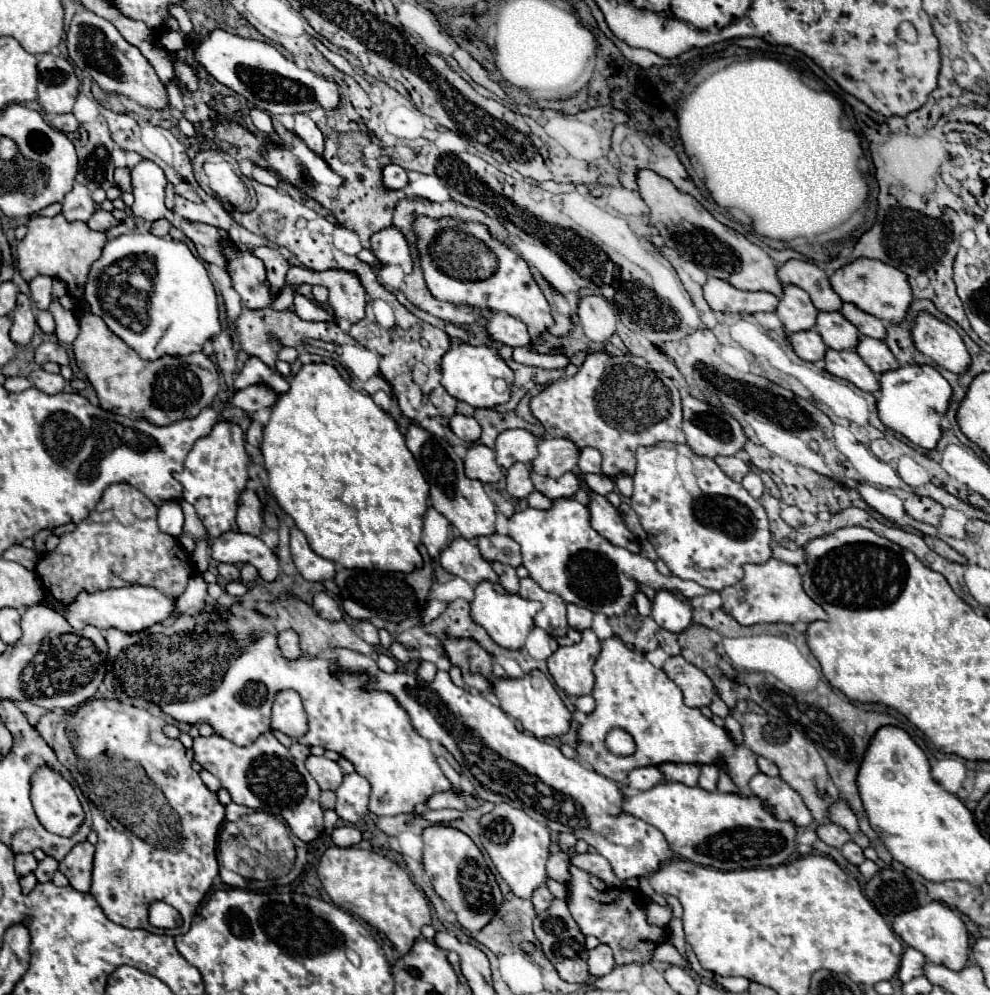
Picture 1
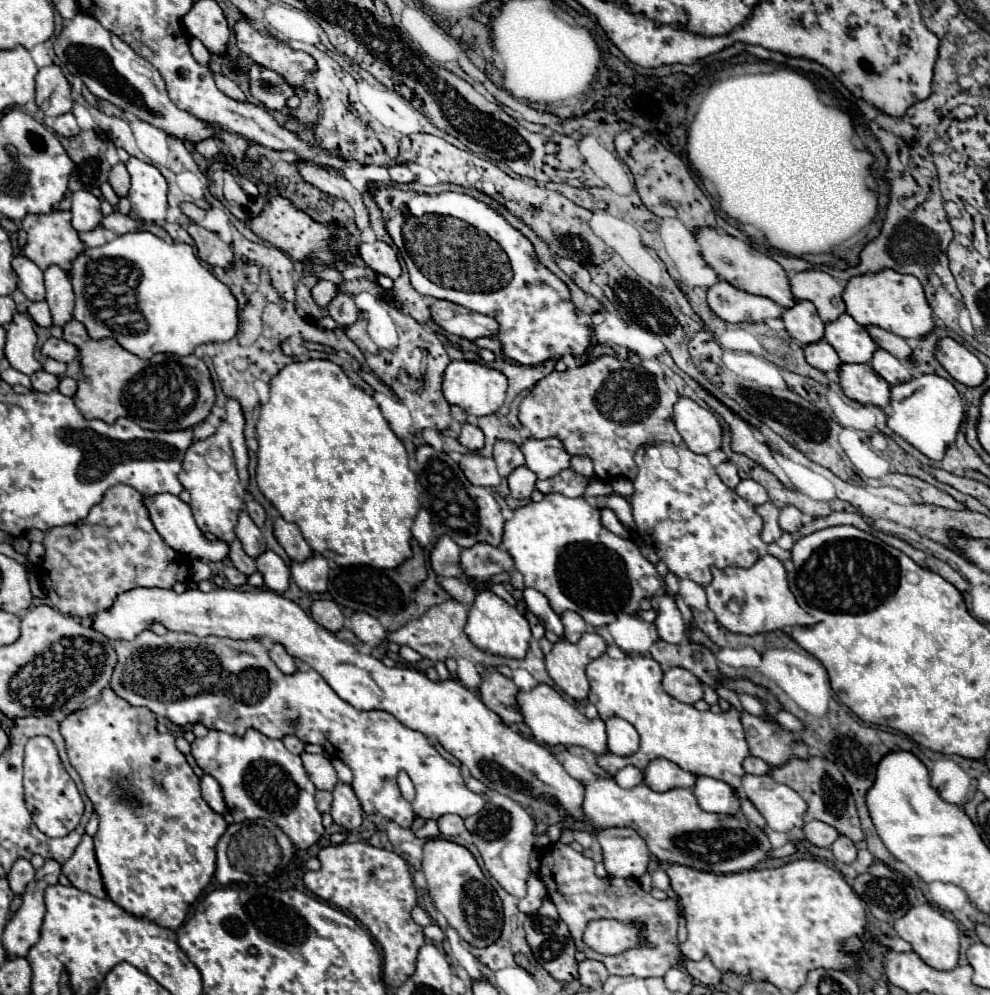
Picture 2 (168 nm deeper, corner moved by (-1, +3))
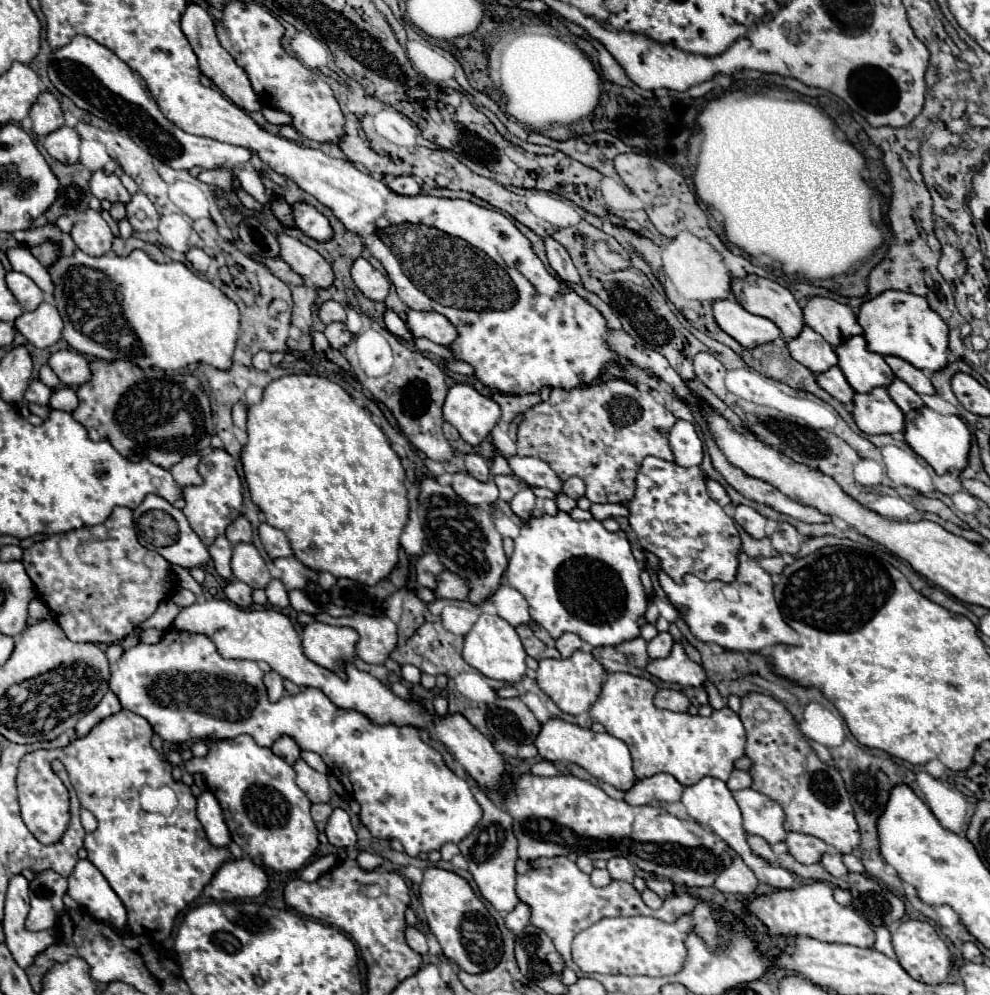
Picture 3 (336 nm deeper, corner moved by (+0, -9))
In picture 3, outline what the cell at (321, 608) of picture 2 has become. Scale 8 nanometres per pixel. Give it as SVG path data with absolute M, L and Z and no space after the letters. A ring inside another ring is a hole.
M311 622L303 628L303 652L315 664L335 672L345 680L345 662L355 658L355 644L359 634L353 628L329 626L321 622Z

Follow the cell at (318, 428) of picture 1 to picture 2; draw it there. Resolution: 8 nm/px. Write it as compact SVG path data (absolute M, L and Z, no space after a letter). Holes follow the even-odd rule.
M306 360L306 362L292 362L284 366L278 376L270 382L270 400L260 406L260 418L256 422L256 436L258 436L258 468L256 468L256 480L260 492L278 508L282 518L286 522L292 522L300 528L304 540L310 544L310 548L324 556L334 560L340 566L371 566L378 569L398 568L412 556L410 548L410 526L414 524L414 518L420 510L420 492L418 492L418 478L410 470L408 464L408 452L402 444L402 440L394 434L394 430L384 420L378 404L372 396L368 396L364 390L354 386L348 376L342 372L342 368L328 360Z

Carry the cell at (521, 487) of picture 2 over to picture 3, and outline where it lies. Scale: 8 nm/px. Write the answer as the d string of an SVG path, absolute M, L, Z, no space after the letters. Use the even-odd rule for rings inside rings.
M523 488L519 490L513 500L509 502L511 504L511 510L521 518L521 520L529 520L531 518L531 512L535 508L535 494L531 488Z

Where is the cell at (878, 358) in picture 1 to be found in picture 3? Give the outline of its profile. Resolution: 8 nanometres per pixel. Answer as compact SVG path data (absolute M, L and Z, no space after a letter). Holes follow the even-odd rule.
M899 378L893 380L893 384L887 388L887 392L889 392L889 396L893 398L893 402L895 402L903 412L909 412L909 410L915 410L915 408L925 406L923 400L921 400L921 396L919 396L917 392L913 392L913 390L911 390L903 380L899 380Z

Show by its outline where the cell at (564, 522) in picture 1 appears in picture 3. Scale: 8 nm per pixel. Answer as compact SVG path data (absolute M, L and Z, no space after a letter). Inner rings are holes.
M567 512L523 522L505 582L523 594L531 618L553 638L573 632L595 648L637 638L635 616L647 610L647 596L625 532L607 532L597 520L577 522Z

